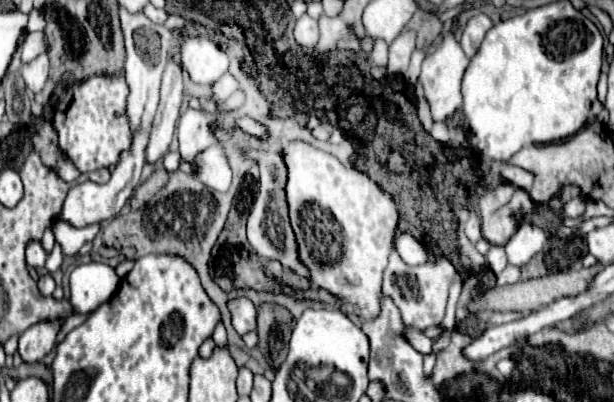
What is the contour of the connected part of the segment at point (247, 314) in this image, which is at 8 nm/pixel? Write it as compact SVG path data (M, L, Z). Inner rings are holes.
M233 298L227 302L227 308L231 312L231 322L233 322L233 328L237 330L237 334L245 334L249 330L255 328L255 306L249 298Z

